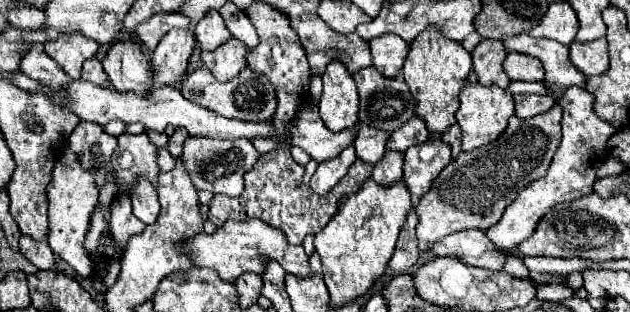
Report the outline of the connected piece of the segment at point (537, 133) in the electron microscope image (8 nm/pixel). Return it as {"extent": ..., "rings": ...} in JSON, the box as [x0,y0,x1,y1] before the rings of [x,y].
{"extent":[414,104,562,252],"rings":[[[558,104],[536,118],[520,120],[518,116],[512,116],[508,128],[494,142],[470,152],[462,150],[458,158],[450,162],[432,182],[432,190],[424,194],[414,206],[418,216],[418,248],[426,252],[432,244],[454,232],[486,232],[492,228],[502,218],[508,204],[516,200],[518,192],[546,174],[562,140],[560,118],[562,110]]]}

